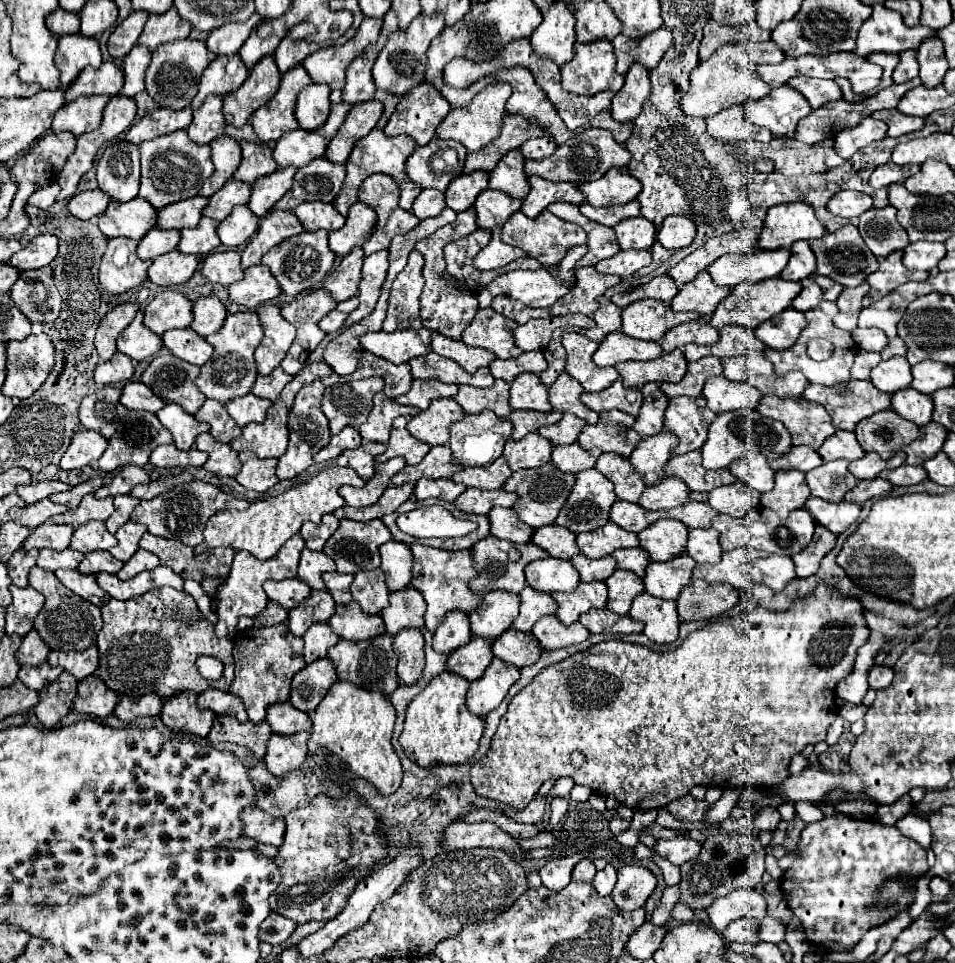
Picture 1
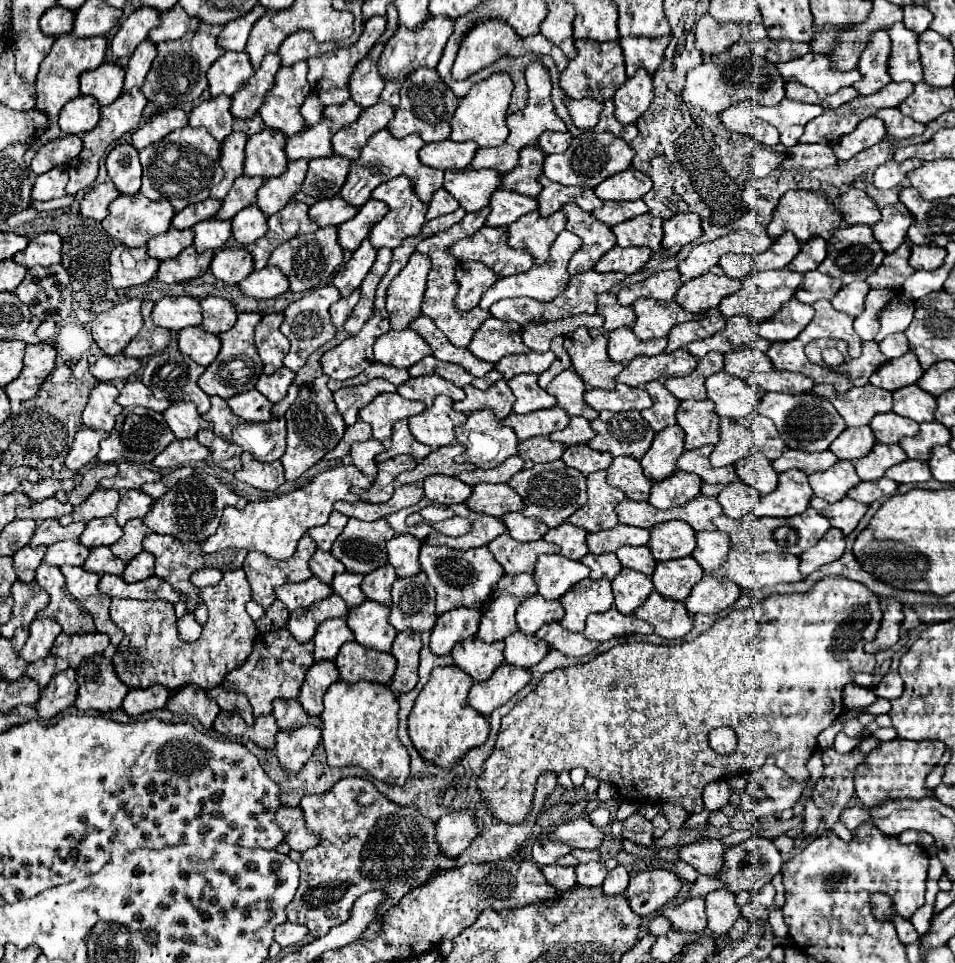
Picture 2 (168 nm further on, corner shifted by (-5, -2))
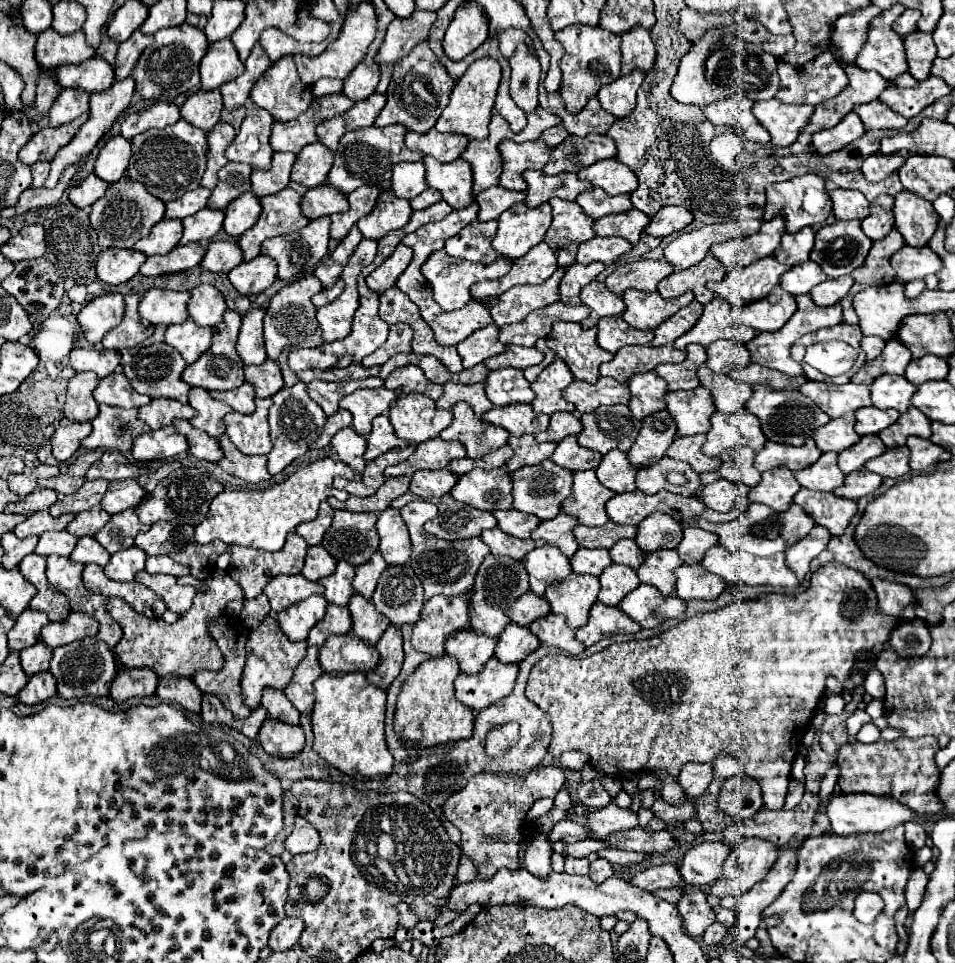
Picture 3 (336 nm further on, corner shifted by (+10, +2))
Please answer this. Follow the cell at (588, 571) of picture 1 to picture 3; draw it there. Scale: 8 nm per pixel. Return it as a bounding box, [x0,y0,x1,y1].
[570,549,610,575]

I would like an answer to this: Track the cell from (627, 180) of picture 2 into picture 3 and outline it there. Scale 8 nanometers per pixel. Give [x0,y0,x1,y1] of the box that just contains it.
[580,157,638,195]

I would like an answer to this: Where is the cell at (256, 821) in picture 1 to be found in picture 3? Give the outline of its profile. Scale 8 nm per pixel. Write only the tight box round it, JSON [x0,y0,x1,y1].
[286,817,320,855]

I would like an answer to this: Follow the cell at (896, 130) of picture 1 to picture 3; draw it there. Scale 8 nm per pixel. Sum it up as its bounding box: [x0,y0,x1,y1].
[852,99,908,129]

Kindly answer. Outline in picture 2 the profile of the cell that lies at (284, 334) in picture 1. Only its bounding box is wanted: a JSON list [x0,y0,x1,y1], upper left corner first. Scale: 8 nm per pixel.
[255,313,289,375]

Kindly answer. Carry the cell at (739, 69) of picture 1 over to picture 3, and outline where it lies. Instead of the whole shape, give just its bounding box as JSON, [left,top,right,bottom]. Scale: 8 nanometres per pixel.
[672,27,780,107]

